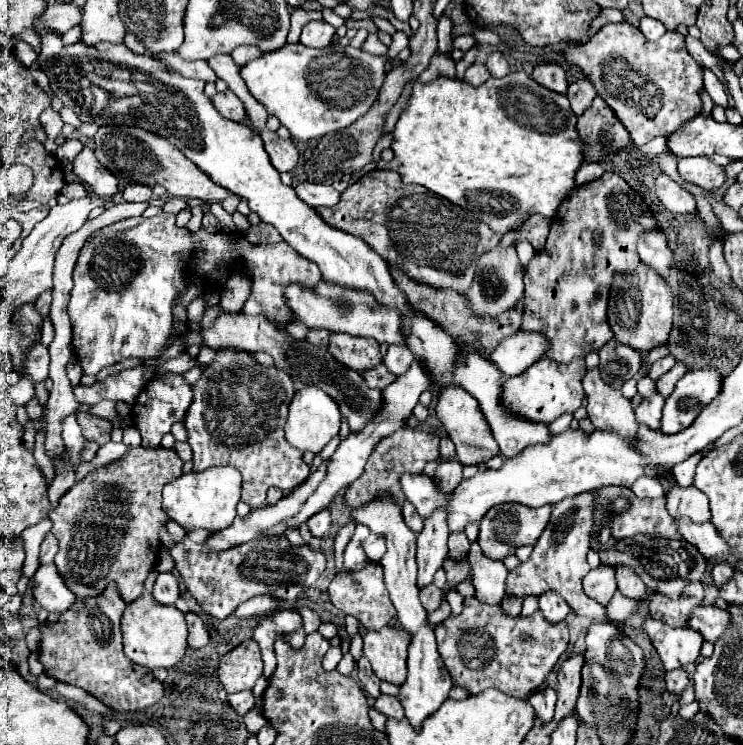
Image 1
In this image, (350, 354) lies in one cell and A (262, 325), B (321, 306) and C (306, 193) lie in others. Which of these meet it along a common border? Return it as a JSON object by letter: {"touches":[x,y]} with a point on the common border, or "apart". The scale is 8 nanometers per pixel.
{"A":{"touches":[341,362]},"B":{"touches":[365,337]},"C":"apart"}

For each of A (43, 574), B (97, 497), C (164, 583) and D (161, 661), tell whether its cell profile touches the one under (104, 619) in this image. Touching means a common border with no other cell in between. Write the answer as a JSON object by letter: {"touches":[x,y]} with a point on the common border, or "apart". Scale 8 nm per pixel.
{"A":{"touches":[69,607]},"B":{"touches":[104,589]},"C":"apart","D":{"touches":[122,644]}}

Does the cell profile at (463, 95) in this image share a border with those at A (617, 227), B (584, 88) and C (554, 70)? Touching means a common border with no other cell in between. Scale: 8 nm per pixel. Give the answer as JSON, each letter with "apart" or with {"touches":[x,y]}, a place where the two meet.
{"A":{"touches":[562,201]},"B":{"touches":[570,106]},"C":{"touches":[543,85]}}

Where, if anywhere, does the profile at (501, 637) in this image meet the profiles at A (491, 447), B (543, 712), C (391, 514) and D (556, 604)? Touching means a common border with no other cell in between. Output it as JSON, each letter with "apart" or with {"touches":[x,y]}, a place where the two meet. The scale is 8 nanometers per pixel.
{"A":"apart","B":{"touches":[536,690]},"C":{"touches":[441,657]},"D":{"touches":[546,619]}}

